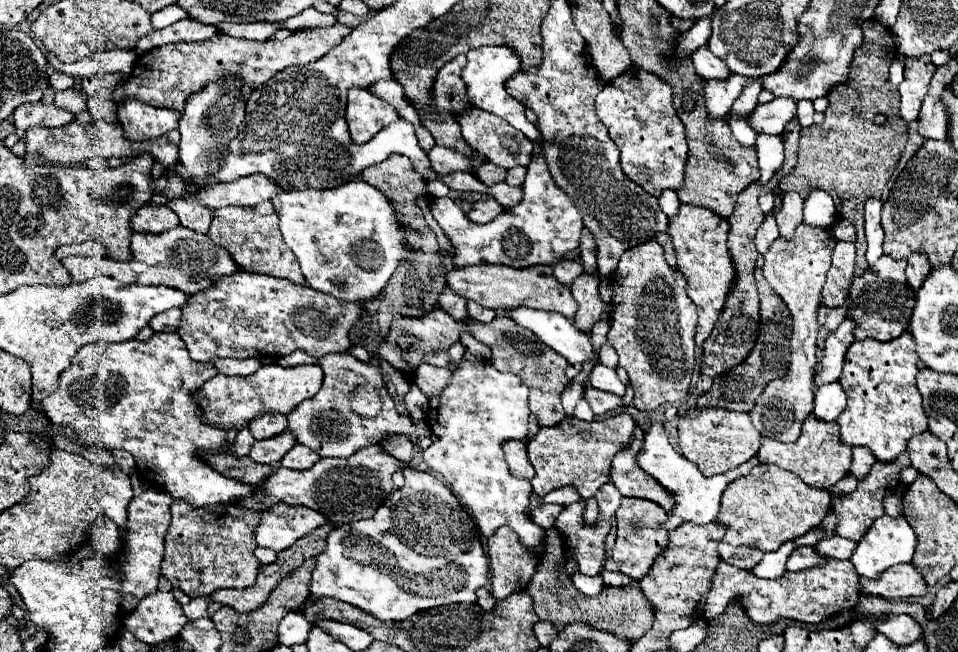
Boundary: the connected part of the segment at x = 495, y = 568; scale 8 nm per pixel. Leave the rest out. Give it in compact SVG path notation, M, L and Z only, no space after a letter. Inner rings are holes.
M499 529L499 533L495 533L495 537L487 539L487 553L489 553L489 561L491 561L491 595L495 599L503 599L515 591L523 591L529 583L529 579L533 577L535 571L535 561L537 557L531 557L531 553L527 553L527 549L523 549L523 545L519 545L519 541L515 541L515 533L511 533L511 529Z

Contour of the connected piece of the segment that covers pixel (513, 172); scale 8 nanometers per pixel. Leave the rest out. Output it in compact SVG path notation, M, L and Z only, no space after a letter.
M513 167L507 171L505 183L511 187L521 187L525 181L525 175L527 175L527 167Z

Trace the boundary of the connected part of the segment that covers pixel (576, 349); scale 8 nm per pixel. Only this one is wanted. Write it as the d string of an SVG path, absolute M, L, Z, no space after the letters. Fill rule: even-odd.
M513 307L513 309L509 309L509 317L517 325L533 331L545 345L555 349L567 361L597 363L589 337L579 333L573 327L573 321L563 317L561 313L537 311L531 307Z

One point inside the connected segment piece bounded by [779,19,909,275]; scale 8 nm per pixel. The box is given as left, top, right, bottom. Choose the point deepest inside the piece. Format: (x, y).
(853, 164)

